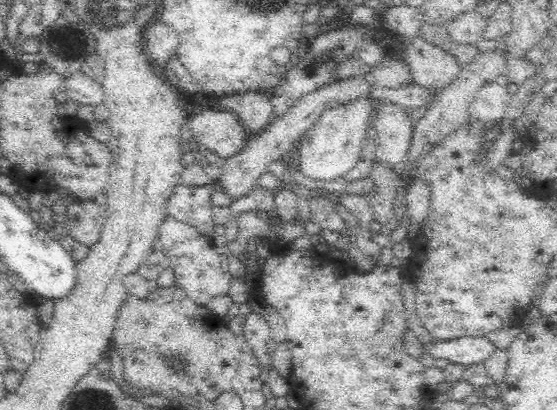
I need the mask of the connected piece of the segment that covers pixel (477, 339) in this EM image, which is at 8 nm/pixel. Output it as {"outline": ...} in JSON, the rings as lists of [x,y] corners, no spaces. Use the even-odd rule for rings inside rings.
{"outline":[[[462,336],[437,342],[419,341],[418,349],[421,346],[434,360],[445,359],[450,364],[465,367],[482,364],[496,350],[487,337],[481,336]]]}

